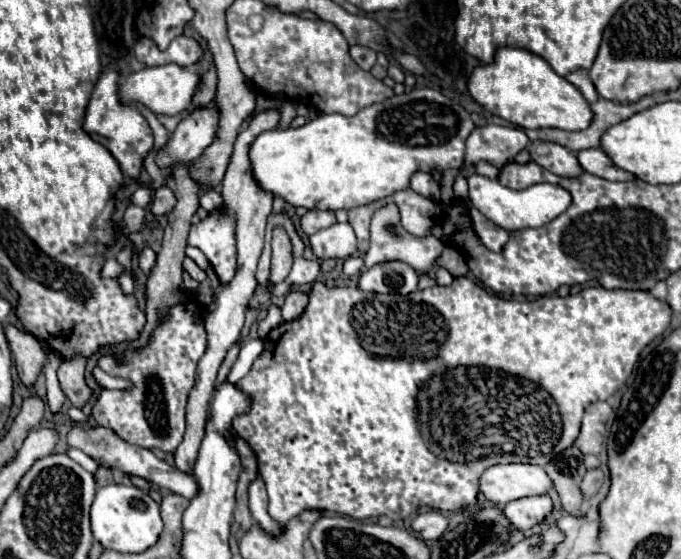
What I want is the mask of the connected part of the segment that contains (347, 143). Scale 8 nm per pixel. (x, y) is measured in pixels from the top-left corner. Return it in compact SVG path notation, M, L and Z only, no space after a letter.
M419 88L419 100L415 96L411 96L411 92L403 92L401 96L393 96L393 98L387 98L385 102L379 102L379 104L371 104L363 110L359 110L355 116L341 116L341 114L321 114L319 118L307 122L305 126L301 128L287 128L287 130L269 130L269 132L263 132L257 136L257 140L251 144L251 152L249 152L249 158L251 158L251 166L253 166L253 176L257 180L257 184L269 192L273 192L275 196L283 196L289 204L293 206L305 206L305 208L317 208L317 210L351 210L355 206L365 206L365 204L371 204L375 200L383 200L387 196L391 196L393 192L399 192L401 188L409 188L409 180L411 176L421 170L421 172L445 172L449 168L461 168L463 166L463 156L465 156L465 140L467 136L471 134L471 130L475 128L469 112L451 96L445 96L441 90L433 90L433 88Z

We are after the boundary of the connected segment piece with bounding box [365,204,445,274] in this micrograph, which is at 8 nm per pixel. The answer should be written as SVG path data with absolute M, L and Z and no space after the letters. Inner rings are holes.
M389 204L381 210L375 212L373 220L371 220L371 246L365 254L365 266L371 268L375 264L381 264L381 262L389 262L389 260L401 260L405 264L409 264L411 268L415 268L419 274L425 274L433 262L441 256L445 244L443 240L437 240L435 236L427 236L427 238L419 238L419 236L413 236L409 232L405 232L399 224L399 210L395 204Z

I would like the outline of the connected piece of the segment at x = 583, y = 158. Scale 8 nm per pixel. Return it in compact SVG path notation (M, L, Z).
M601 148L581 150L581 152L577 152L577 160L581 162L581 166L583 166L585 172L595 174L595 176L605 178L605 180L627 182L627 180L633 180L635 178L631 172L625 172L625 170L617 168L613 164L613 160L609 160L609 156L605 156L605 152Z

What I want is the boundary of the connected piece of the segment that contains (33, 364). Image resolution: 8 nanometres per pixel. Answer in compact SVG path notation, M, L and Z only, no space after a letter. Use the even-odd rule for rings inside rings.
M7 324L5 334L9 340L9 348L13 350L13 358L21 382L27 388L33 388L39 374L43 372L43 366L47 364L47 354L43 352L41 344L31 334L25 334L21 328Z

